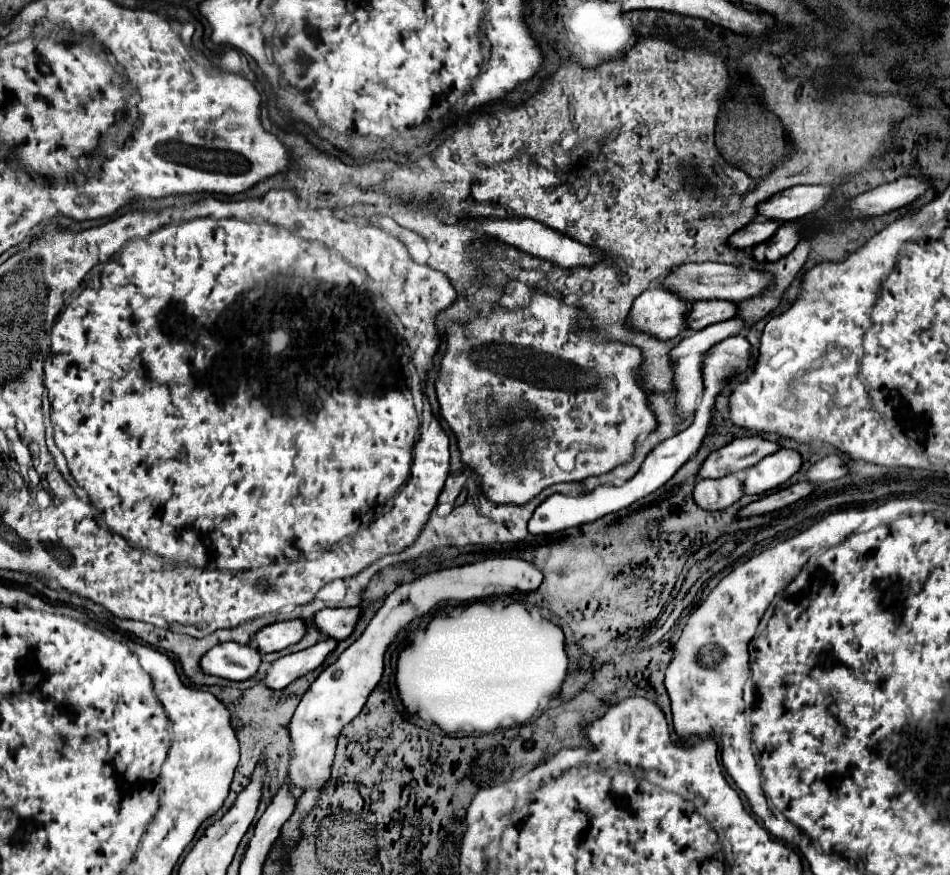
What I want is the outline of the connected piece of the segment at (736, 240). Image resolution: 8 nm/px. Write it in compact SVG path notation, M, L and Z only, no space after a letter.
M753 220L753 224L747 224L745 228L741 228L741 232L735 232L729 238L729 244L733 244L733 248L747 250L761 244L763 240L769 240L777 232L777 228L779 228L779 222L775 220L765 220L765 222Z

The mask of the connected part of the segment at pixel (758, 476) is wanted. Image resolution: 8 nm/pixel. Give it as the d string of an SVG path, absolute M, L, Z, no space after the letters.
M777 450L775 454L763 458L753 468L745 470L743 492L763 494L771 488L787 482L801 468L801 456L795 450Z

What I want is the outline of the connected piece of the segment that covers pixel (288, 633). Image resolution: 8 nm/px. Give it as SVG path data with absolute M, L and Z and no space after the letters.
M301 618L275 622L271 626L265 626L261 632L257 632L253 642L259 642L261 652L277 652L291 644L297 644L305 636L305 632L307 632L307 626Z

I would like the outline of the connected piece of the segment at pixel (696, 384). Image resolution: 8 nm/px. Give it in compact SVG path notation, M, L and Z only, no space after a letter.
M731 318L725 322L717 322L711 324L699 332L691 332L687 334L671 352L673 356L673 364L677 364L677 408L681 408L681 420L687 420L689 416L693 416L695 408L697 408L697 398L703 394L703 380L701 380L701 362L703 362L703 354L717 342L721 342L723 338L729 336L737 336L743 334L743 330L747 330L749 326L745 326L743 320L739 318Z

